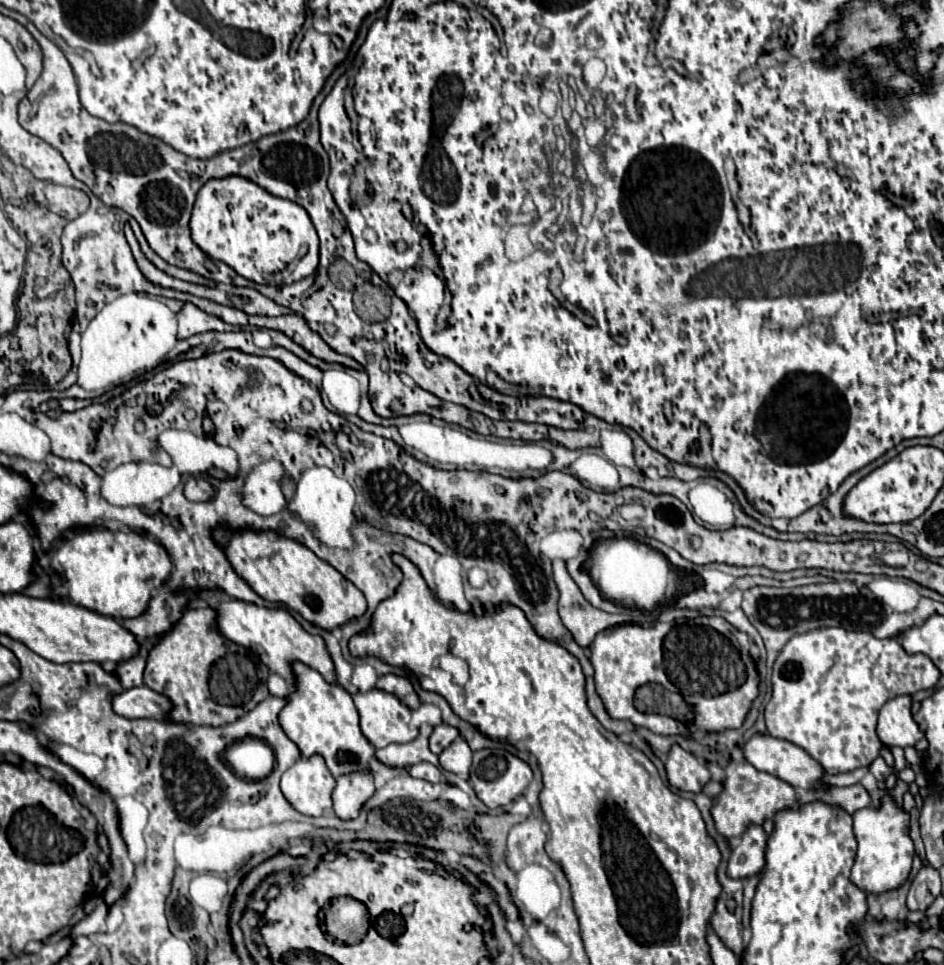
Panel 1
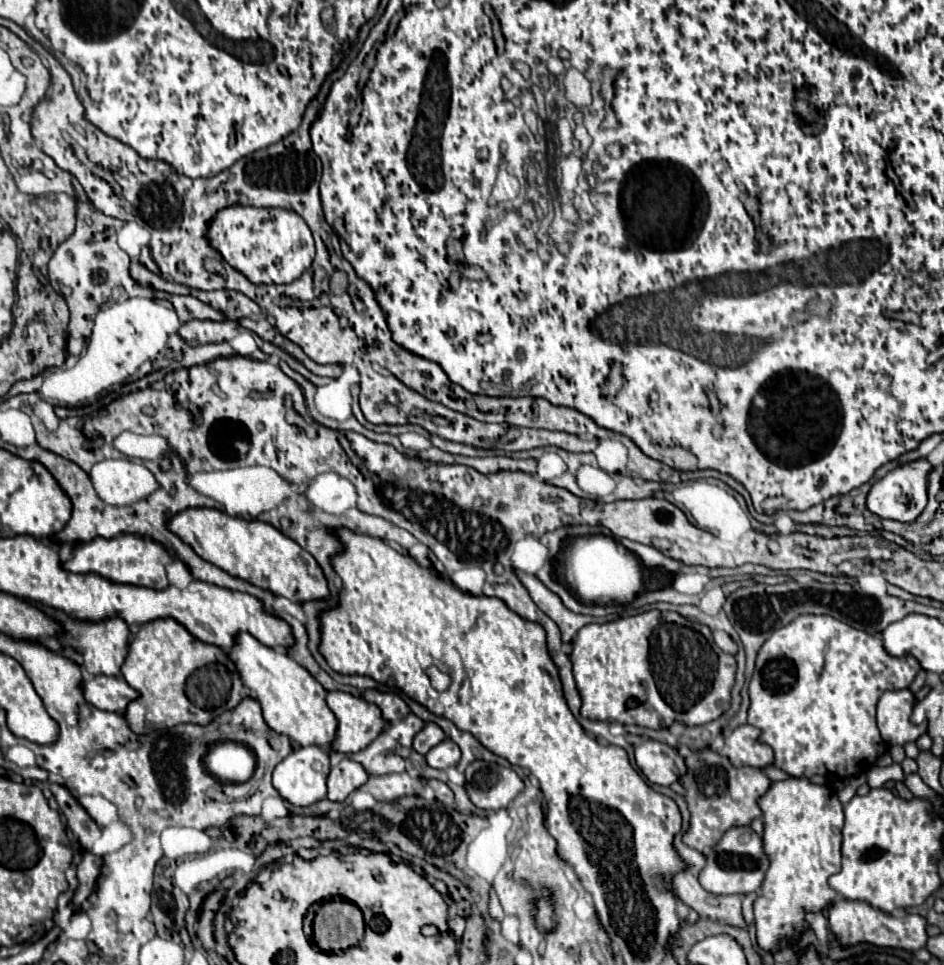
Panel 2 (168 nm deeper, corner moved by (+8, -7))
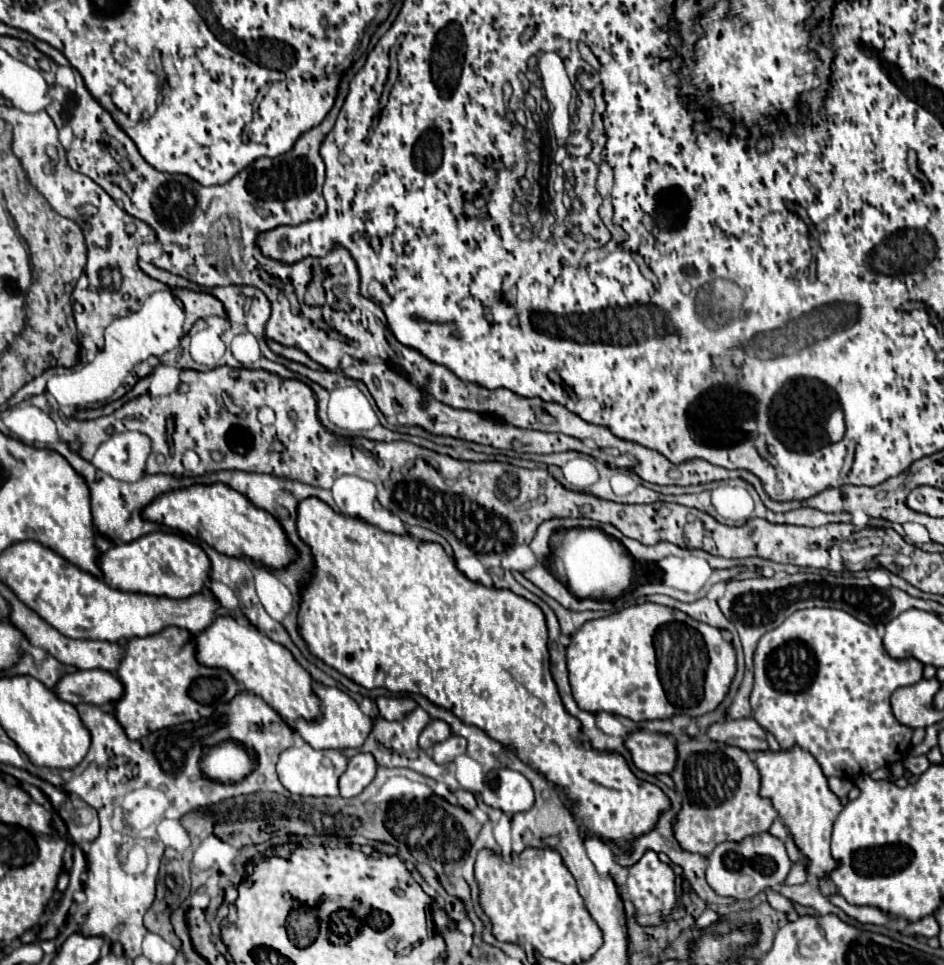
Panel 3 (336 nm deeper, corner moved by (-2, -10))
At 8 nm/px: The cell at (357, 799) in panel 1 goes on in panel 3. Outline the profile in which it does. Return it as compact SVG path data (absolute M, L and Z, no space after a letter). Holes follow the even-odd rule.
M356 754L348 760L346 772L340 776L340 796L358 796L376 776L376 760L372 754Z

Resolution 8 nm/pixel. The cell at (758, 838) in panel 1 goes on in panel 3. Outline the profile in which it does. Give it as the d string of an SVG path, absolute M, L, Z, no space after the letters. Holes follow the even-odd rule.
M762 832L762 834L752 834L740 842L722 842L720 846L716 846L716 850L708 856L706 882L720 896L750 900L758 892L764 892L768 888L774 890L780 884L784 884L790 868L792 860L788 858L784 842L768 832Z

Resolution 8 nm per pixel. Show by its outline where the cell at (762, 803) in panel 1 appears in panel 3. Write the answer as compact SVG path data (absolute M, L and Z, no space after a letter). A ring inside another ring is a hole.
M702 736L680 742L678 762L670 776L684 798L674 834L688 852L710 856L720 842L740 842L750 834L766 832L778 818L774 806L760 796L760 772L754 760L740 748L704 742Z

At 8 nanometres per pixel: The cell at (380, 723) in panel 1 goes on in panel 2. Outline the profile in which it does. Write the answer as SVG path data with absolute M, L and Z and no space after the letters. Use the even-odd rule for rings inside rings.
M330 691L326 695L326 703L338 719L336 737L332 747L342 753L356 753L362 747L368 747L386 721L382 719L378 707L366 703L362 697L354 697L342 691Z

